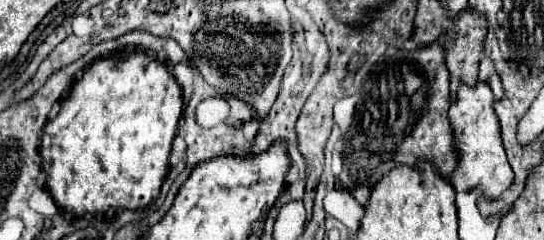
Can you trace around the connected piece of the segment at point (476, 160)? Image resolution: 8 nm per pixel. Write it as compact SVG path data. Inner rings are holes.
M478 80L476 86L460 86L458 98L452 102L448 110L448 118L452 122L456 144L462 154L458 168L450 178L452 186L456 188L456 192L482 188L486 196L498 198L498 194L502 194L512 184L514 172L508 164L506 150L500 138L500 120L496 118L496 112L494 112L492 88L482 80Z

